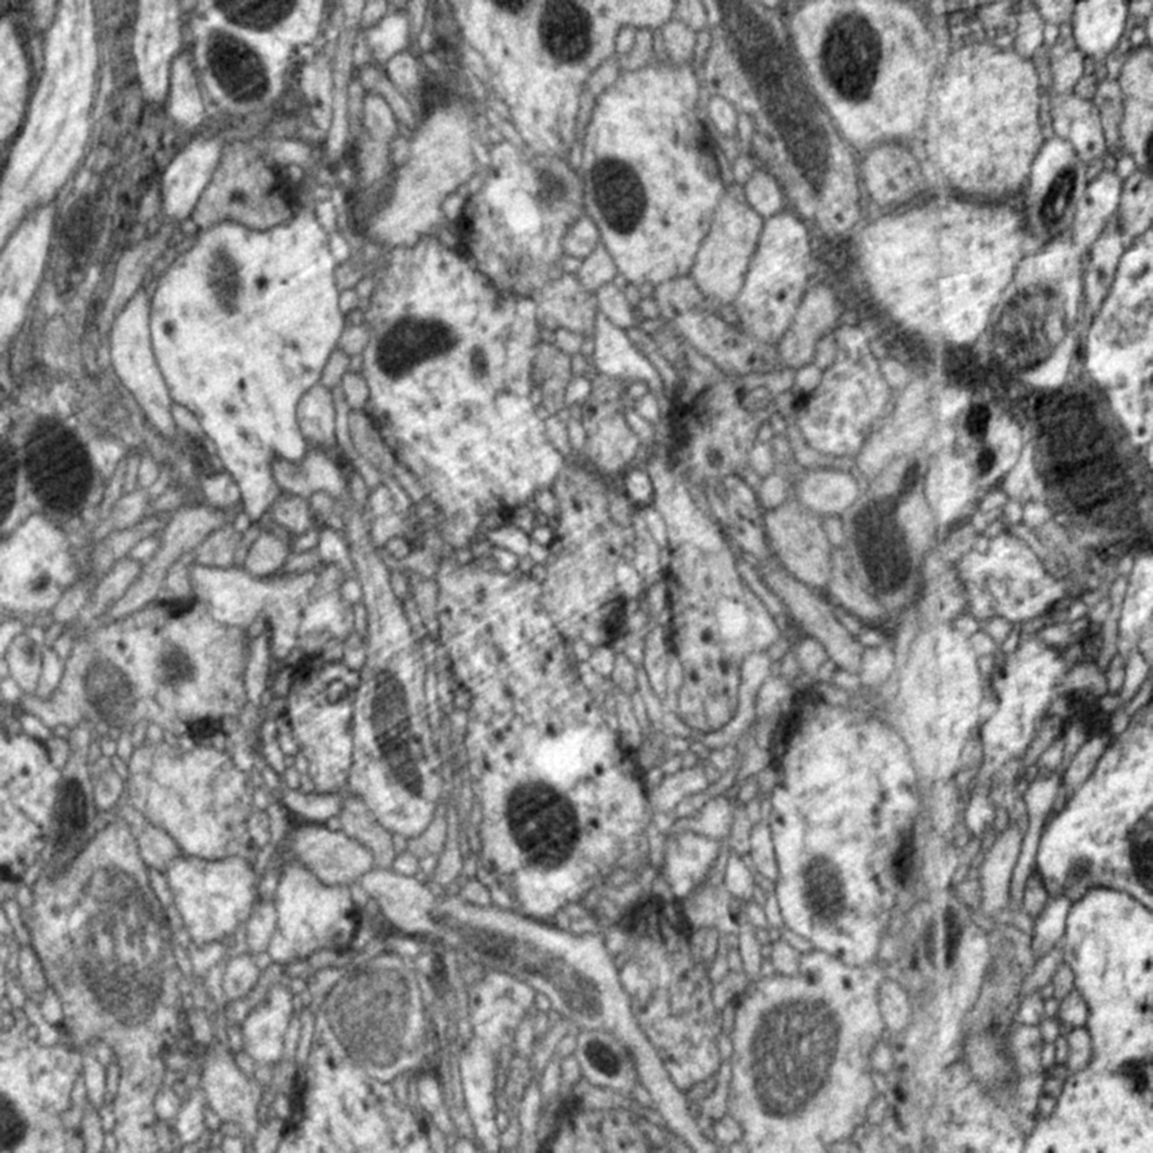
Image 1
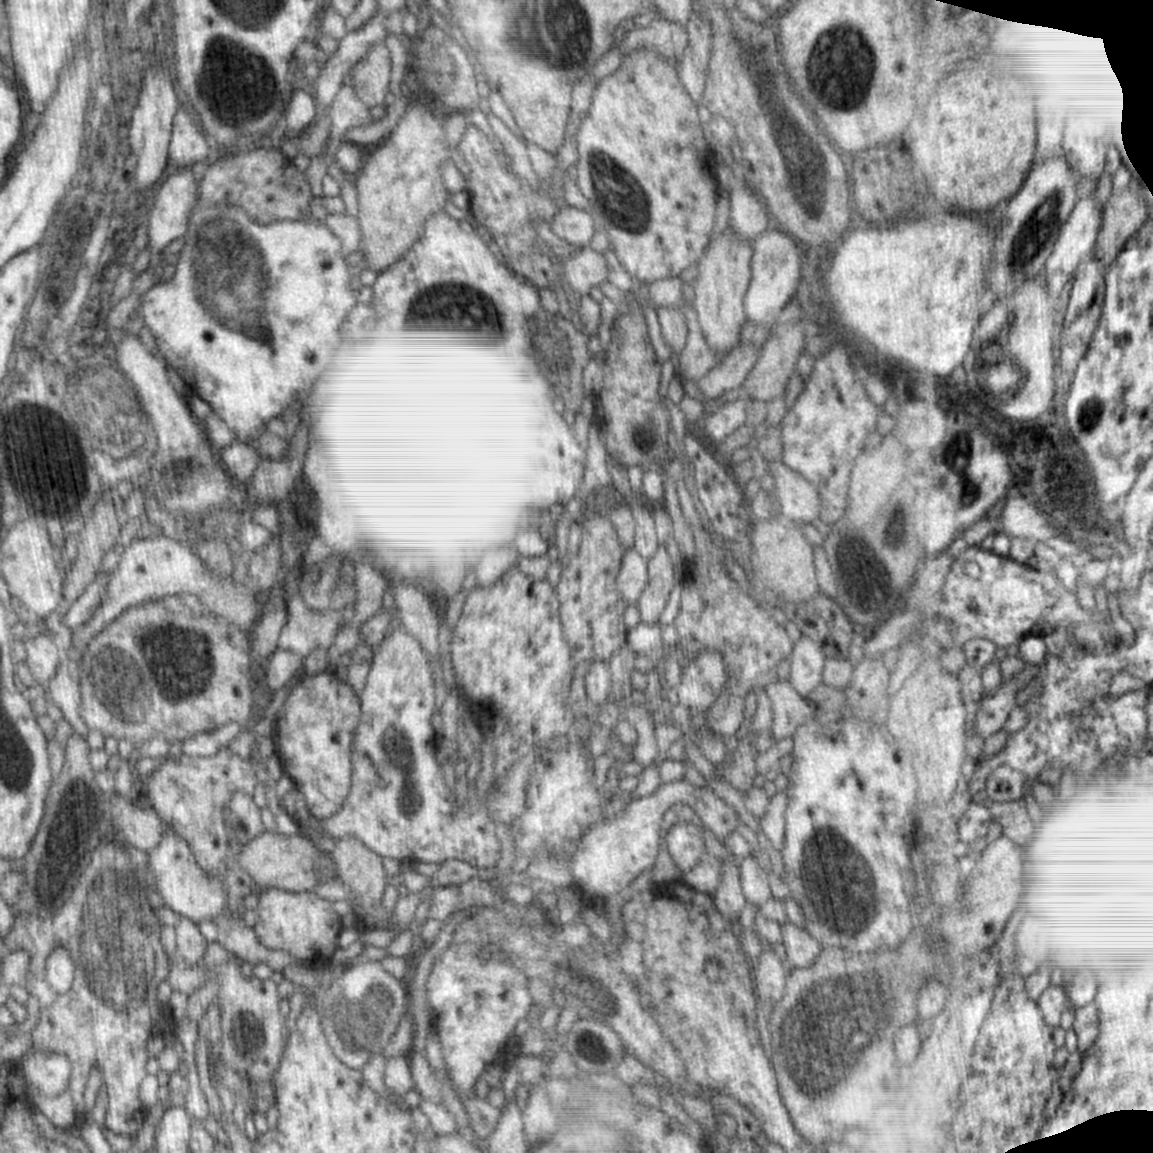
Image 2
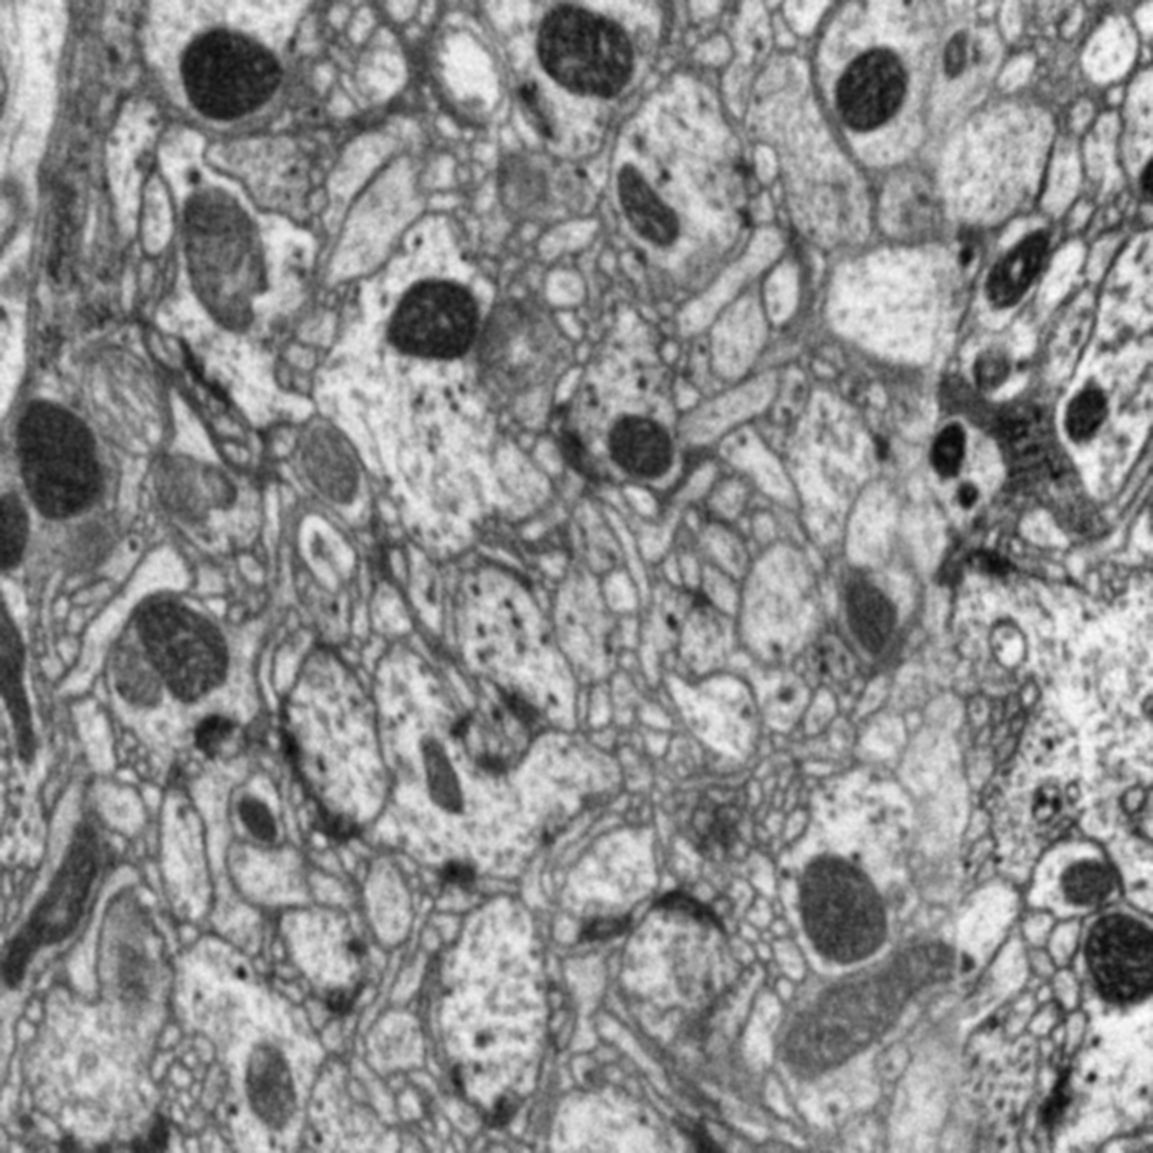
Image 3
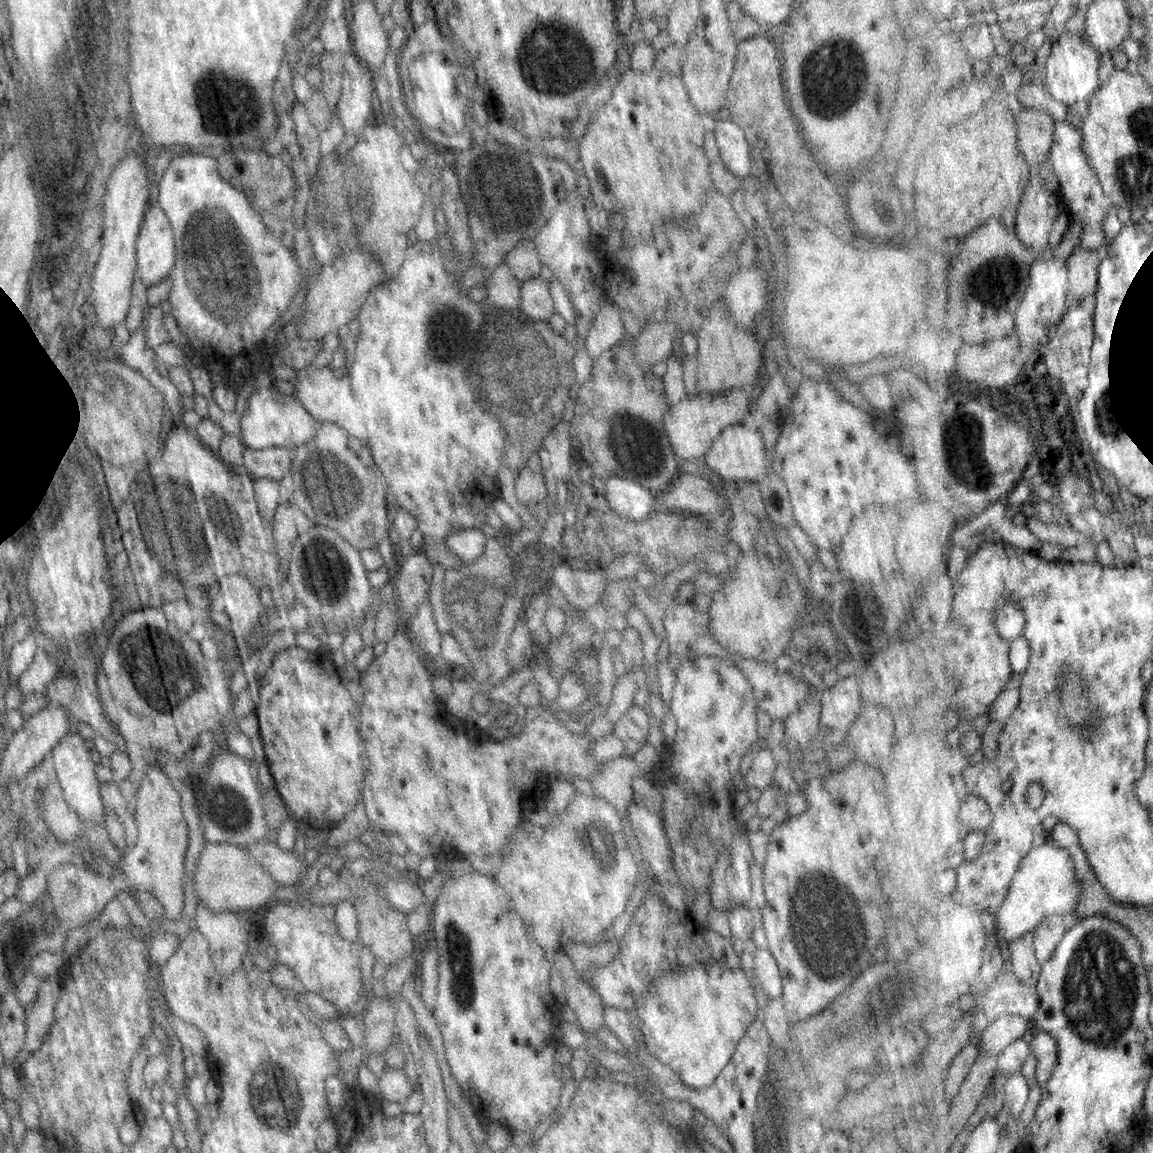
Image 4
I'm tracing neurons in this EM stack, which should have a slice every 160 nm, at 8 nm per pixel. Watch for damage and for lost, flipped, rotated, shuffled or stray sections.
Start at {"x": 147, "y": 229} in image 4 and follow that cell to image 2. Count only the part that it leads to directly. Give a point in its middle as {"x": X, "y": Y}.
{"x": 177, "y": 197}

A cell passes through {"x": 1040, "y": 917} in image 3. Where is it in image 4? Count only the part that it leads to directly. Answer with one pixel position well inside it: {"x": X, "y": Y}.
{"x": 1025, "y": 964}

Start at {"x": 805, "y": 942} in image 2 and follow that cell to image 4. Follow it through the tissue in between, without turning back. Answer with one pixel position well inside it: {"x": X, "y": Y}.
{"x": 767, "y": 974}

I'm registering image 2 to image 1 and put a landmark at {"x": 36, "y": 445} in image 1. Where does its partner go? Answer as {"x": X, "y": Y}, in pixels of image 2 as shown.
{"x": 28, "y": 435}

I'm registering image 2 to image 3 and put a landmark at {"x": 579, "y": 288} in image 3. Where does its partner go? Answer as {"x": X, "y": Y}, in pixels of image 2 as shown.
{"x": 581, "y": 279}

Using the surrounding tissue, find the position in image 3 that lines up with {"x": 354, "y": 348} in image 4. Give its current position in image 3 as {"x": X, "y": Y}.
{"x": 345, "y": 327}

